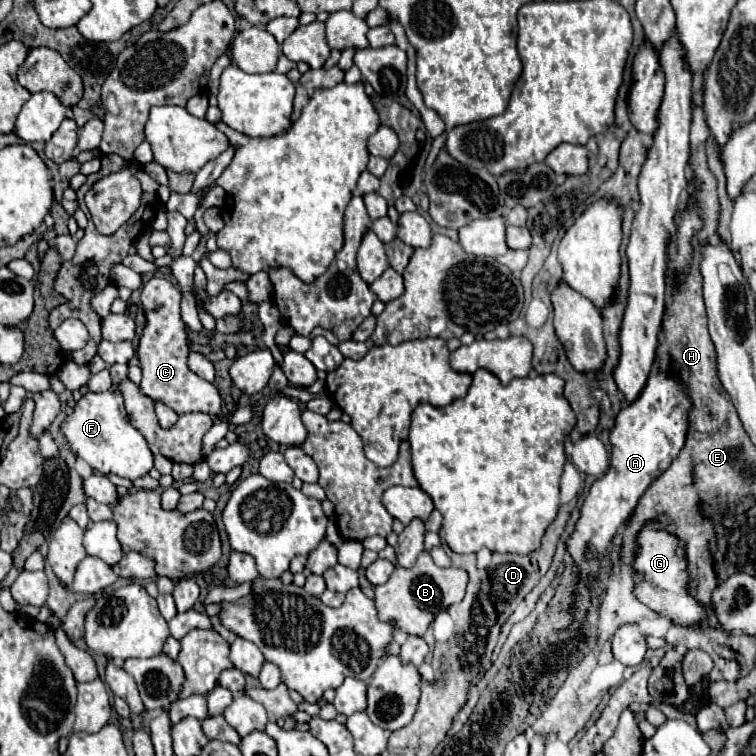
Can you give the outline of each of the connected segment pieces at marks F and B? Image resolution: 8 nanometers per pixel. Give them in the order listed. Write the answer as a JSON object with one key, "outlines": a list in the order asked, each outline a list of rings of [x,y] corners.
{"outlines":[[[[114,363],[112,367],[112,387],[104,393],[88,391],[76,401],[72,413],[66,415],[66,421],[60,425],[60,431],[70,447],[70,451],[84,459],[94,471],[102,475],[118,475],[124,479],[140,479],[154,467],[154,455],[146,445],[144,435],[132,427],[128,413],[124,411],[124,399],[118,385],[128,379],[128,365]]],[[[422,551],[412,569],[396,567],[392,577],[384,585],[376,587],[374,603],[378,609],[378,617],[382,621],[392,621],[396,629],[422,637],[438,611],[444,611],[450,605],[460,603],[464,599],[466,585],[468,585],[468,573],[464,569],[458,567],[442,569],[434,565],[432,557],[426,551]]]]}

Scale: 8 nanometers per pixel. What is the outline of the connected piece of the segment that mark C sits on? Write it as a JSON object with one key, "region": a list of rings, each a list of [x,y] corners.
{"region":[[[152,277],[144,285],[140,301],[146,315],[146,325],[142,329],[140,343],[138,343],[138,359],[142,367],[140,391],[152,397],[154,401],[164,401],[178,415],[190,411],[204,411],[210,413],[212,417],[220,415],[222,399],[218,389],[206,379],[200,379],[188,367],[190,343],[188,343],[186,323],[182,321],[182,313],[180,313],[180,303],[182,303],[180,285],[164,277]]]}

